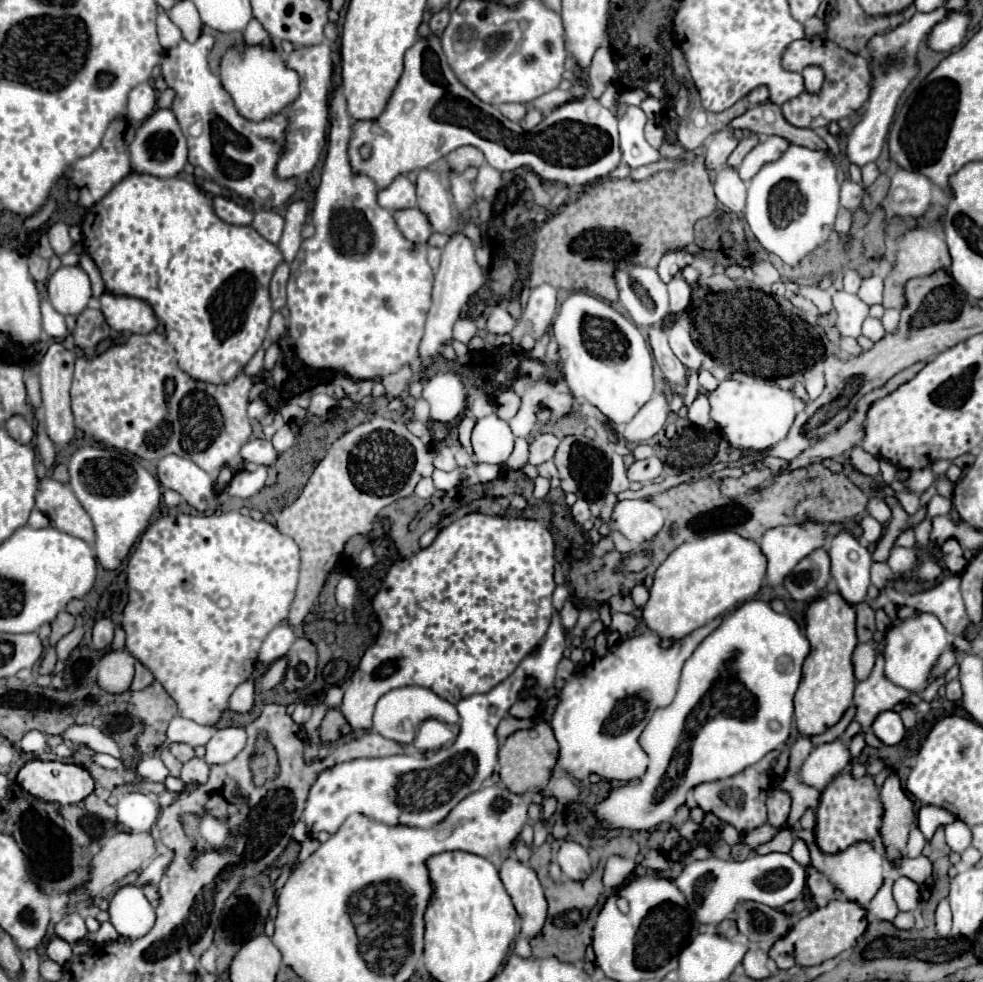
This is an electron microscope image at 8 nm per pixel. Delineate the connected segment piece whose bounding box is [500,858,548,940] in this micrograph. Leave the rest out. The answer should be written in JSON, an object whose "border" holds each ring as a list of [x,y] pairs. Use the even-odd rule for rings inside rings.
{"border":[[[504,858],[500,878],[514,902],[520,920],[524,920],[520,922],[522,934],[528,940],[540,936],[548,916],[548,902],[544,898],[544,888],[538,882],[538,876],[532,872],[532,868],[520,864],[518,860]]]}

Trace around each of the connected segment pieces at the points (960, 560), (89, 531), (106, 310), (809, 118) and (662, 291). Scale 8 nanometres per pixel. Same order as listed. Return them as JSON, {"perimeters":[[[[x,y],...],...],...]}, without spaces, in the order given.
{"perimeters":[[[[948,538],[944,544],[942,544],[942,548],[940,548],[940,552],[942,552],[942,556],[944,556],[944,566],[950,570],[950,572],[954,572],[954,574],[962,574],[964,572],[964,568],[966,568],[966,558],[962,556],[962,548],[960,548],[960,544],[954,540],[954,538]]],[[[54,478],[40,480],[36,492],[36,508],[46,512],[52,526],[70,536],[82,538],[90,546],[94,544],[94,526],[82,504],[76,500],[70,486],[56,482]]],[[[104,292],[100,296],[100,310],[106,318],[106,324],[116,332],[148,334],[158,328],[158,320],[152,316],[152,308],[148,308],[144,300]]],[[[814,36],[814,38],[802,38],[802,40],[794,40],[786,52],[782,56],[782,62],[792,62],[792,68],[806,68],[810,64],[818,66],[824,70],[826,80],[824,86],[818,94],[810,94],[804,92],[792,100],[788,100],[782,106],[782,114],[784,118],[798,128],[822,128],[828,126],[830,122],[836,122],[844,116],[854,114],[858,108],[864,106],[864,102],[870,96],[870,88],[872,88],[872,68],[870,56],[856,56],[850,54],[848,50],[840,48],[838,44],[834,44],[832,40],[824,38],[824,36]]],[[[652,268],[618,270],[616,282],[620,290],[620,304],[628,310],[634,324],[642,330],[662,324],[670,314],[668,290]]]]}

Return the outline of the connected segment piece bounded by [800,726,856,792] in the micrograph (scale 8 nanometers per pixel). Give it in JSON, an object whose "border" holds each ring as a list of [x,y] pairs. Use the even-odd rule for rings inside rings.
{"border":[[[848,726],[848,730],[842,736],[838,736],[834,742],[816,746],[802,766],[802,774],[800,774],[802,782],[822,792],[832,782],[832,778],[852,762],[848,744],[854,734],[856,728]]]}

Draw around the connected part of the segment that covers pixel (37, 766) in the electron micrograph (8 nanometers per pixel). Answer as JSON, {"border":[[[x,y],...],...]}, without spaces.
{"border":[[[32,760],[18,772],[18,784],[44,802],[78,804],[94,790],[94,780],[82,766]]]}

